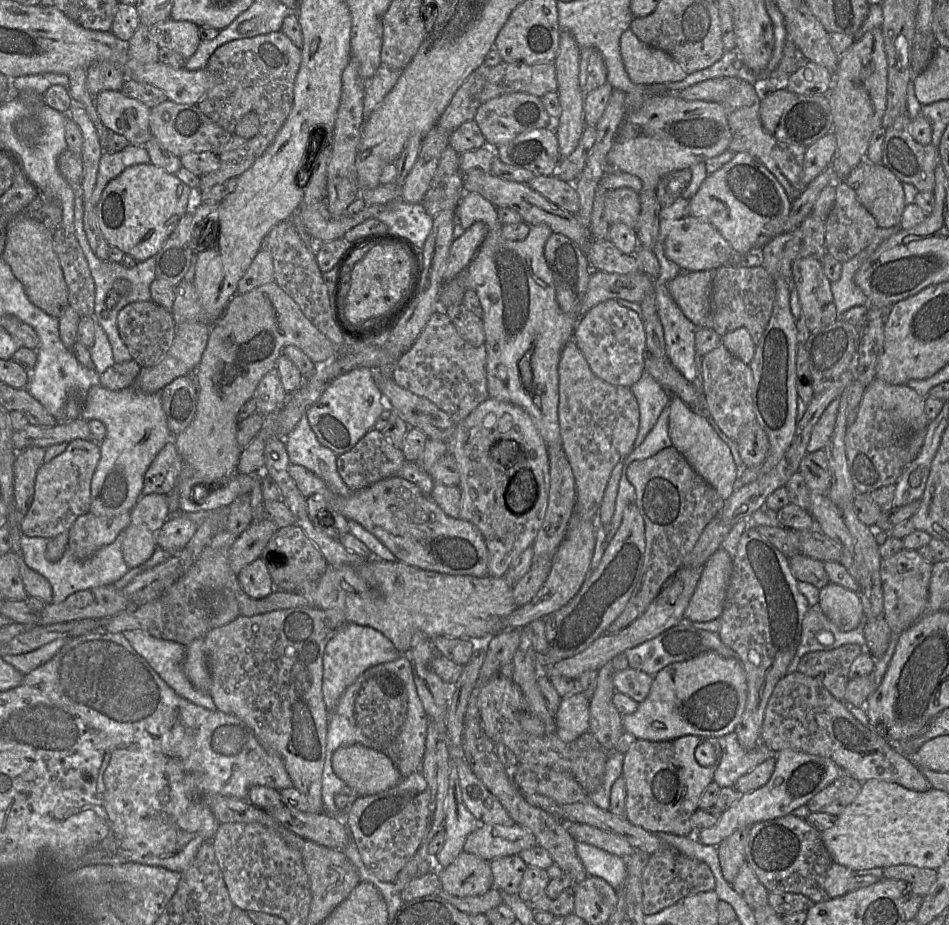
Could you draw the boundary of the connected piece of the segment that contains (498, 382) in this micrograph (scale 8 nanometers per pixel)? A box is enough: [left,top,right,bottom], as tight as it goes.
[456,192,655,447]

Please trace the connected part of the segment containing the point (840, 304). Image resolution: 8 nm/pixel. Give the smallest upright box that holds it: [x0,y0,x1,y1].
[831,225,900,317]

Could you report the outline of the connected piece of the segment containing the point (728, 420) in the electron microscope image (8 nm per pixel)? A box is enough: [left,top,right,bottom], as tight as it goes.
[701,344,755,440]

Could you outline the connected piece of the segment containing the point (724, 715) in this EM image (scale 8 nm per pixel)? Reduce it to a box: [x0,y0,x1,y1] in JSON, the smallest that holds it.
[622,651,747,741]

